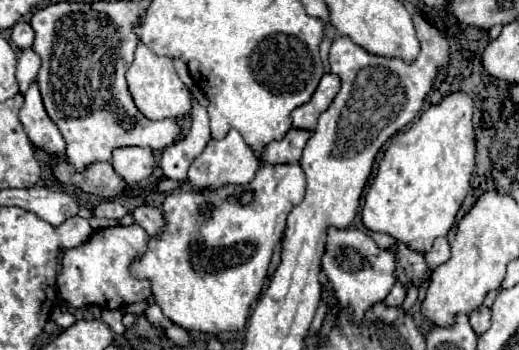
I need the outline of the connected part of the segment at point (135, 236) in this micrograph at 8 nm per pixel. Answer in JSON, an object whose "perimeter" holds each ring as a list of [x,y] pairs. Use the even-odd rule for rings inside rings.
{"perimeter":[[[138,224],[114,226],[92,232],[86,244],[68,250],[62,258],[62,270],[56,282],[60,298],[74,308],[92,304],[104,310],[116,310],[120,306],[146,302],[150,298],[150,284],[144,280],[134,280],[128,272],[130,258],[140,256],[146,250],[146,242],[148,234]]]}

